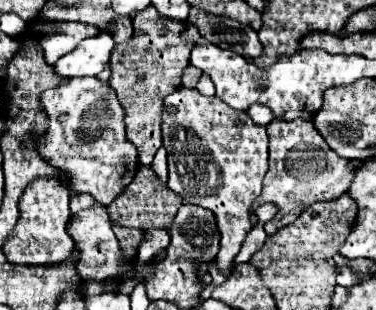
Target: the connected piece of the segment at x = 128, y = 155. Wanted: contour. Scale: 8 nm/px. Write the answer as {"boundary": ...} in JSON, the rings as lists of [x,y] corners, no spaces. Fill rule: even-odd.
{"boundary":[[[96,76],[72,78],[54,90],[42,92],[42,108],[50,116],[48,136],[38,146],[42,156],[70,176],[70,190],[90,194],[104,206],[110,204],[140,168],[138,150],[126,138],[124,106],[116,90]]]}

